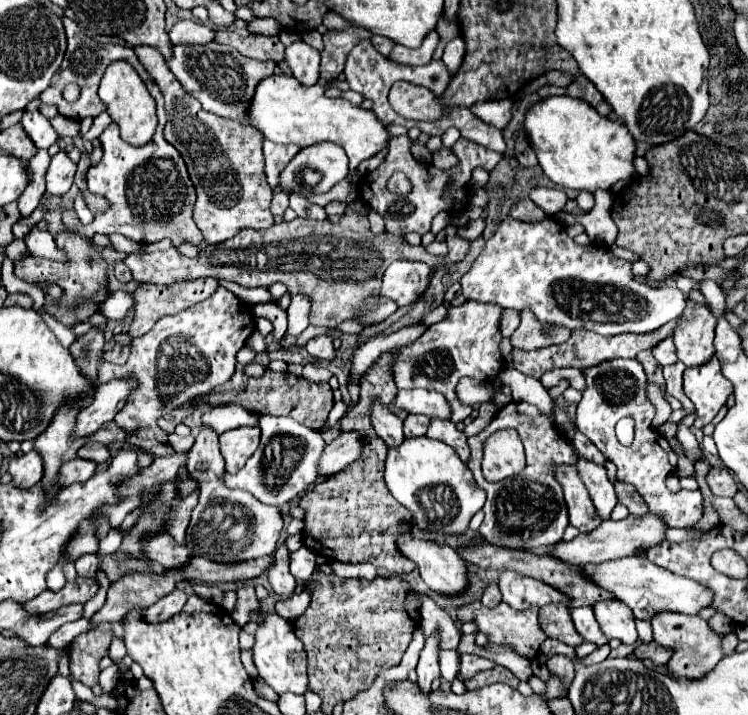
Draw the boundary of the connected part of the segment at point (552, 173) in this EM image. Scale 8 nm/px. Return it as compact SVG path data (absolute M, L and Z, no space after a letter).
M570 95L540 99L526 111L524 129L540 167L560 187L592 193L596 189L610 189L620 179L630 181L636 175L632 167L634 139L626 125L598 115L582 99Z

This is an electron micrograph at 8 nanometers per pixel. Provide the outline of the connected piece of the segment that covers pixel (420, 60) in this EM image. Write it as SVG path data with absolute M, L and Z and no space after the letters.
M430 31L418 49L396 45L396 49L392 49L392 53L390 53L390 59L398 61L402 65L426 65L432 61L432 55L434 55L438 43L440 43L440 35L436 31Z

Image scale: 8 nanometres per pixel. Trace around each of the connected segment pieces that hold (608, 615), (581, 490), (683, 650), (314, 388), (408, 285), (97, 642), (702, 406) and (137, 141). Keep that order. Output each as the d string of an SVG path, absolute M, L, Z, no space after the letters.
M618 599L598 601L592 605L592 611L596 615L596 621L602 633L608 639L620 639L622 643L634 643L638 639L638 633L634 627L634 615L630 613L626 603Z
M556 465L554 477L564 489L564 499L570 513L570 525L574 525L578 531L588 533L596 529L602 519L598 517L598 511L594 509L594 503L590 501L590 495L578 477L578 471L572 465Z
M658 611L652 617L652 631L654 631L654 641L664 645L664 647L672 647L676 653L674 657L668 661L668 673L670 675L678 675L678 677L686 677L686 679L694 679L694 677L702 677L702 673L710 671L718 659L724 657L722 647L720 647L720 635L714 633L708 623L704 619L700 619L698 615L684 615L684 613L676 613L676 611Z
M266 367L264 375L248 379L248 385L242 391L212 393L210 403L216 403L216 405L238 403L246 407L248 411L262 411L268 415L286 415L310 429L320 431L334 405L334 397L332 397L332 389L328 383L310 383L304 377L294 377L290 373L276 373Z
M398 259L386 269L380 293L398 305L410 305L426 289L428 273L430 267L426 263Z
M88 631L70 643L70 673L88 687L98 685L99 662L108 655L112 631Z
M716 355L704 365L684 371L684 393L696 407L696 427L708 425L726 399L732 395L732 383L722 375Z
M114 61L108 65L108 69L102 77L98 95L104 101L104 105L108 107L106 111L112 117L112 121L118 123L120 135L124 141L128 141L130 145L146 145L150 141L150 137L154 135L156 123L158 123L156 121L156 103L150 97L148 87L142 83L140 75L128 61Z

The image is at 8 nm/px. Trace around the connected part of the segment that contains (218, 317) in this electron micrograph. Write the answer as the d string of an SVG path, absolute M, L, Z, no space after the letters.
M224 287L198 305L192 305L176 315L162 317L146 335L132 339L130 357L124 365L104 361L98 367L98 379L136 375L140 383L138 391L130 395L124 409L116 413L114 423L136 439L156 439L158 443L168 445L170 433L160 429L158 419L170 411L182 409L182 405L194 401L194 397L226 383L234 373L236 353L244 347L252 331L252 307L242 305L242 301Z

